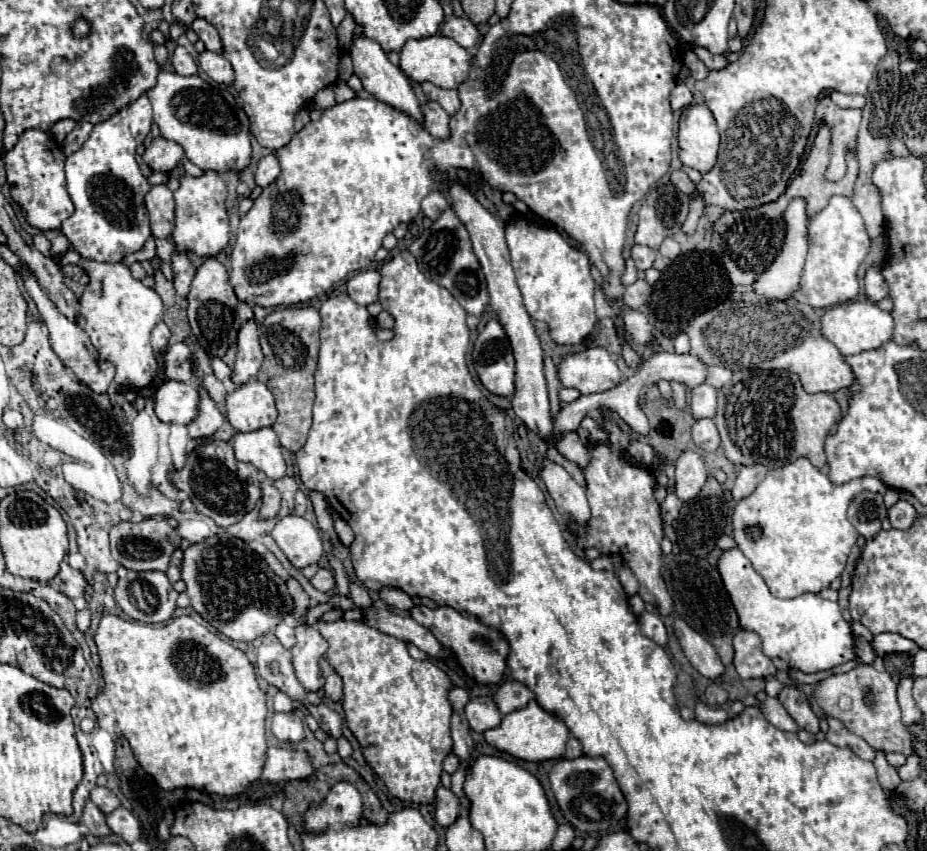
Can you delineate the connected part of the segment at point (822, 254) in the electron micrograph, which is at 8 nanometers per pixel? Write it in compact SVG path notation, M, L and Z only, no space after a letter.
M831 198L829 204L811 218L809 224L809 254L807 262L803 268L803 278L801 278L801 290L795 292L793 298L797 298L803 304L809 304L813 308L831 308L835 304L843 304L849 300L855 300L859 294L859 282L857 282L857 268L863 262L863 258L869 252L869 236L865 232L861 214L857 208L853 208L849 198Z

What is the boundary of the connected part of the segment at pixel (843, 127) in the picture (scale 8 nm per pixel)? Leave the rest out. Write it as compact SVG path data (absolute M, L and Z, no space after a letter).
M823 98L817 106L815 120L821 124L829 124L833 132L831 140L831 164L827 168L827 180L839 180L847 166L845 166L845 148L855 148L857 142L857 128L861 124L861 110L853 108L839 108L829 98Z

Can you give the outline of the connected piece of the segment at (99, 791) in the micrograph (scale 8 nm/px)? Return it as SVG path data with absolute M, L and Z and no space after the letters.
M93 788L91 792L91 802L97 804L97 808L103 812L103 814L111 814L115 808L121 806L119 798L109 790L109 788Z

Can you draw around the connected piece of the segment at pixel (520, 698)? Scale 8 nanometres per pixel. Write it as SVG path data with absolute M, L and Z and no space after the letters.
M509 680L509 682L503 682L495 694L495 702L501 710L501 714L509 714L513 710L519 710L519 708L525 708L529 704L529 700L533 700L533 692L517 682L517 680Z

